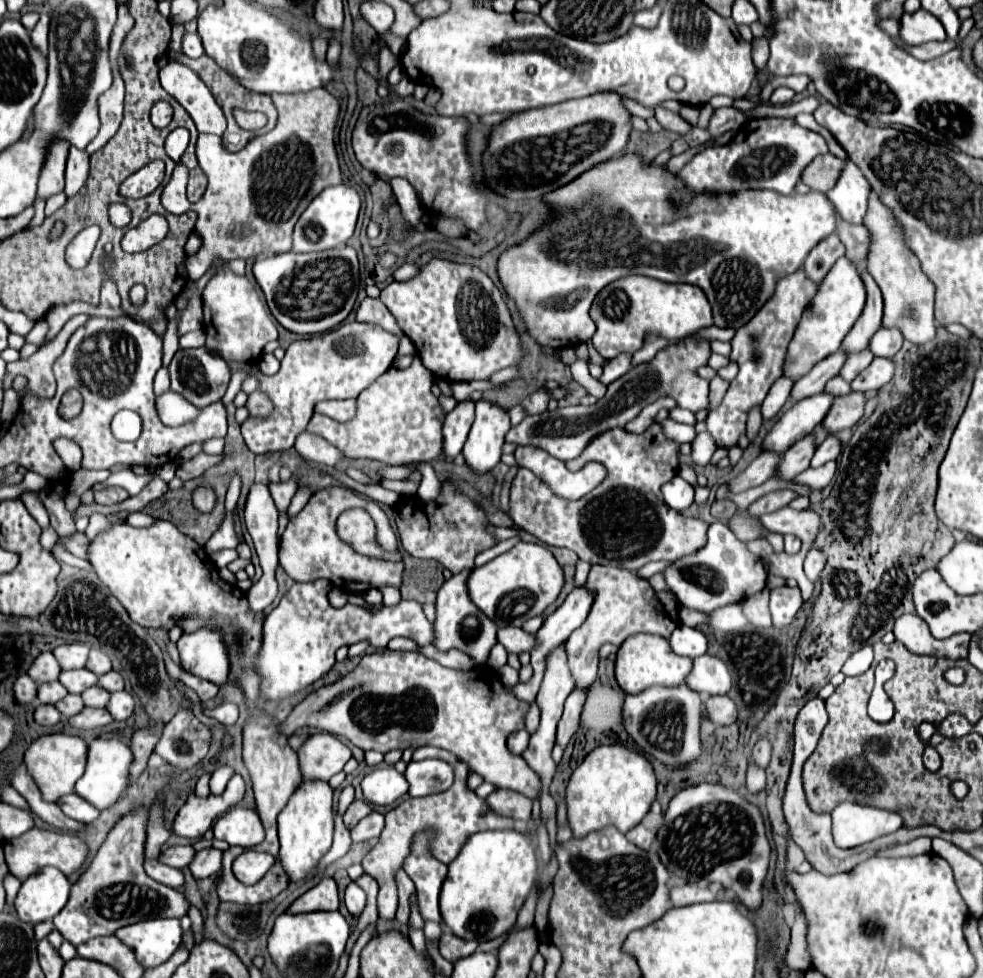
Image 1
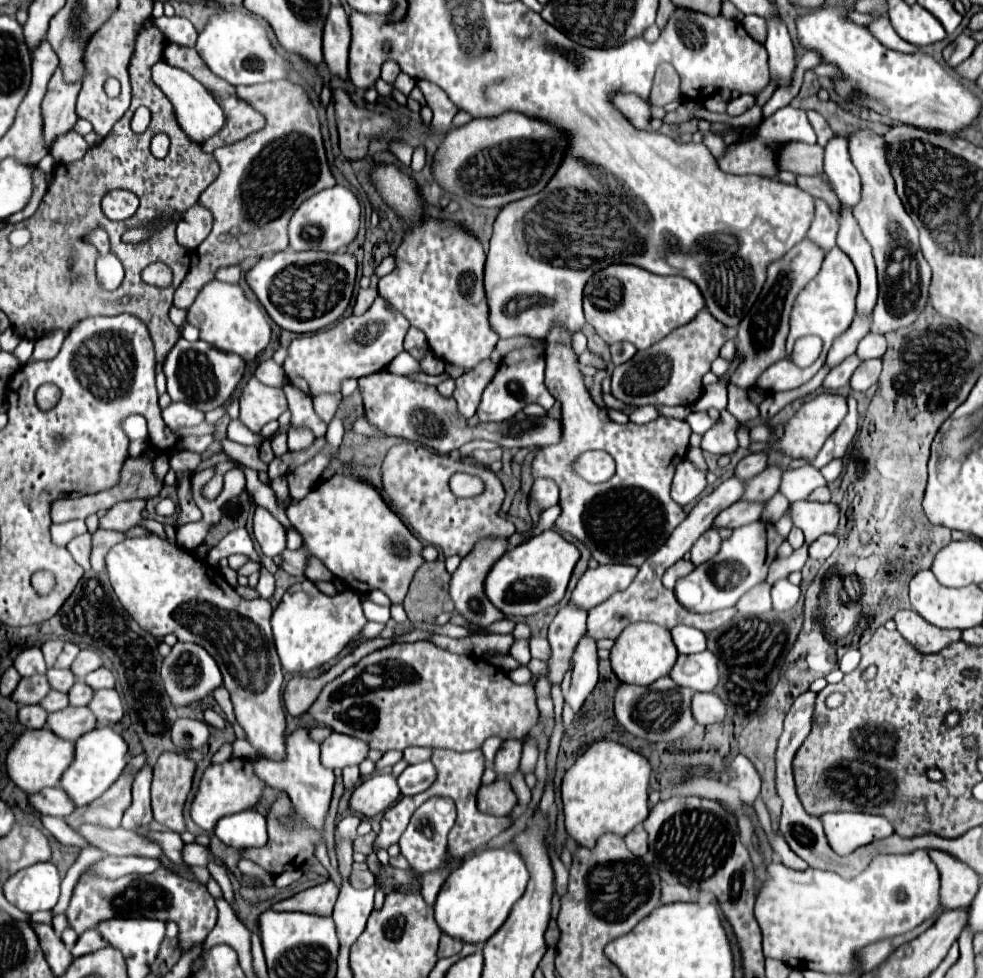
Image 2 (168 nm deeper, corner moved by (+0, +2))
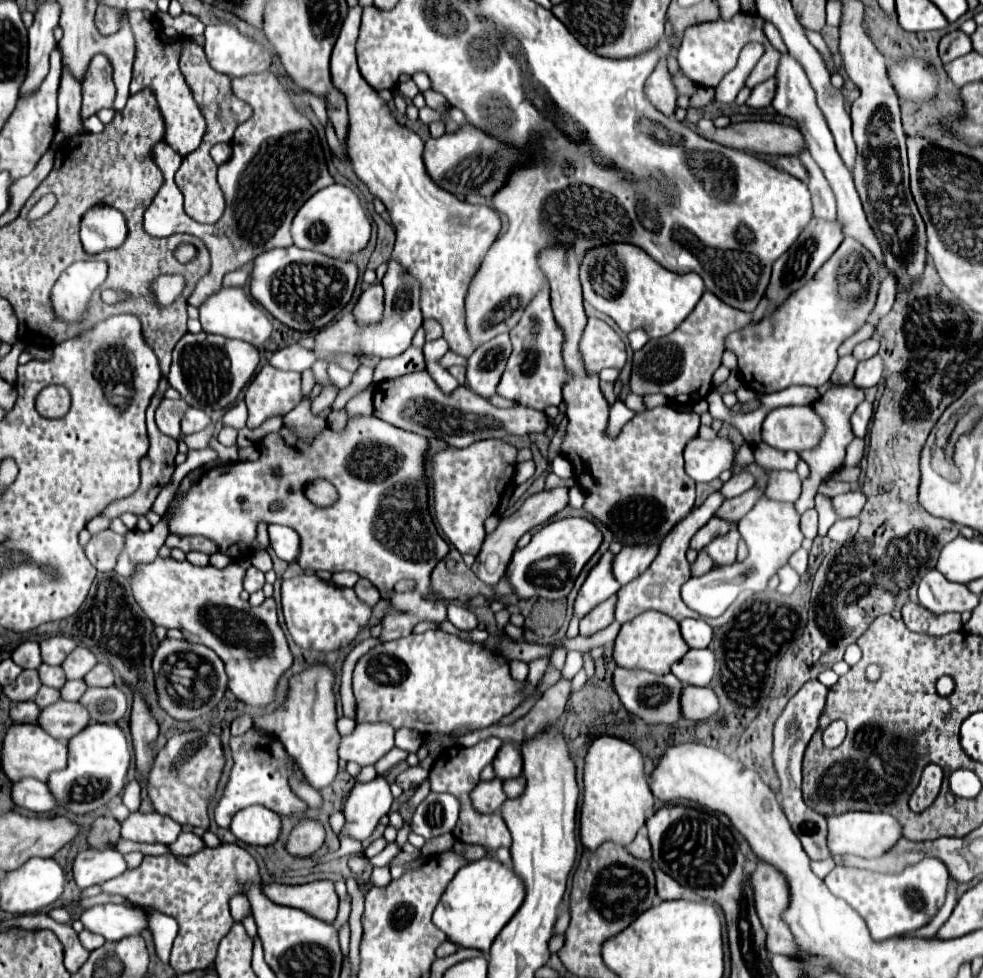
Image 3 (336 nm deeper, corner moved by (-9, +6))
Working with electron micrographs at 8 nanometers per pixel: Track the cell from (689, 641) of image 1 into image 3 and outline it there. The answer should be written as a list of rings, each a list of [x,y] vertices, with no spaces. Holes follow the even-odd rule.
[[[686,618],[680,622],[680,630],[690,648],[708,648],[712,640],[712,626],[708,626],[704,620]]]

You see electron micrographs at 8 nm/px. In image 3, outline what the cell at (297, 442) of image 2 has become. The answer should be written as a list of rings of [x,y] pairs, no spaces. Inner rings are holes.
[[[328,388],[328,392],[326,392],[326,390],[322,390],[322,392],[320,392],[320,396],[312,402],[312,414],[314,414],[314,416],[318,416],[322,410],[326,410],[326,408],[334,402],[334,398],[336,398],[336,388],[332,388],[332,390]]]

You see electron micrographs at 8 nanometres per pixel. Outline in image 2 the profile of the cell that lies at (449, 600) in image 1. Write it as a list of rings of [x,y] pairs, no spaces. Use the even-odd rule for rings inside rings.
[[[489,536],[485,540],[477,542],[477,548],[473,548],[473,552],[469,552],[459,568],[453,572],[451,578],[451,598],[455,602],[455,608],[461,612],[463,618],[467,618],[469,622],[477,624],[477,626],[489,626],[495,620],[503,618],[503,612],[497,612],[497,608],[493,608],[491,600],[485,596],[485,578],[489,574],[489,570],[493,568],[493,564],[503,556],[503,552],[509,548],[509,540],[507,538],[495,538]]]

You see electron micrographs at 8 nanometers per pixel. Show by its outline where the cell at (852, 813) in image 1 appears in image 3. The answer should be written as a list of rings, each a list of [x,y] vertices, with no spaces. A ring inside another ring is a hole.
[[[846,812],[828,818],[828,848],[832,854],[854,854],[862,858],[882,856],[902,836],[898,820],[886,812]]]

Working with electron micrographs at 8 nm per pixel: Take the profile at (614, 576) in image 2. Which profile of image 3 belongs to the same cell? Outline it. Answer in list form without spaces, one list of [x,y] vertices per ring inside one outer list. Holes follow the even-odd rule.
[[[634,546],[634,548],[622,548],[612,562],[612,574],[614,578],[624,586],[638,578],[650,562],[656,558],[658,548],[646,548],[646,546]]]

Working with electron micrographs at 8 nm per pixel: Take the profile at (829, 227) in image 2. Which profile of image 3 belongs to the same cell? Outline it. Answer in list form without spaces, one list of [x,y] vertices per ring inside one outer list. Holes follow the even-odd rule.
[[[804,152],[800,156],[800,160],[802,160],[802,164],[806,166],[806,170],[810,174],[808,188],[810,188],[810,194],[812,194],[814,216],[816,218],[822,218],[822,220],[834,222],[836,220],[836,198],[834,198],[834,192],[832,192],[828,180],[824,178],[822,170],[814,164],[810,152]]]

